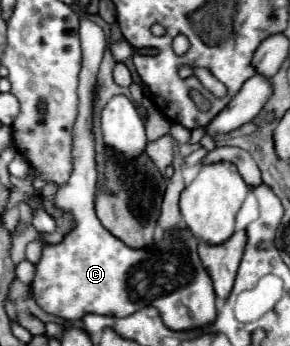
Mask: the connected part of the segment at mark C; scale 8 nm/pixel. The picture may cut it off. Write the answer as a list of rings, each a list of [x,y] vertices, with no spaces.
[[[81,18],[81,48],[83,68],[79,74],[79,110],[73,124],[73,172],[67,184],[59,186],[53,204],[63,212],[71,212],[77,220],[75,228],[55,246],[45,246],[37,264],[35,278],[29,286],[31,298],[47,312],[65,320],[79,320],[85,314],[129,316],[137,312],[143,302],[155,306],[171,330],[191,330],[211,324],[215,320],[215,292],[213,282],[201,266],[197,254],[199,238],[189,234],[187,228],[177,228],[177,234],[157,236],[151,246],[133,250],[105,230],[95,216],[95,138],[93,138],[93,88],[95,76],[105,50],[103,30]]]

